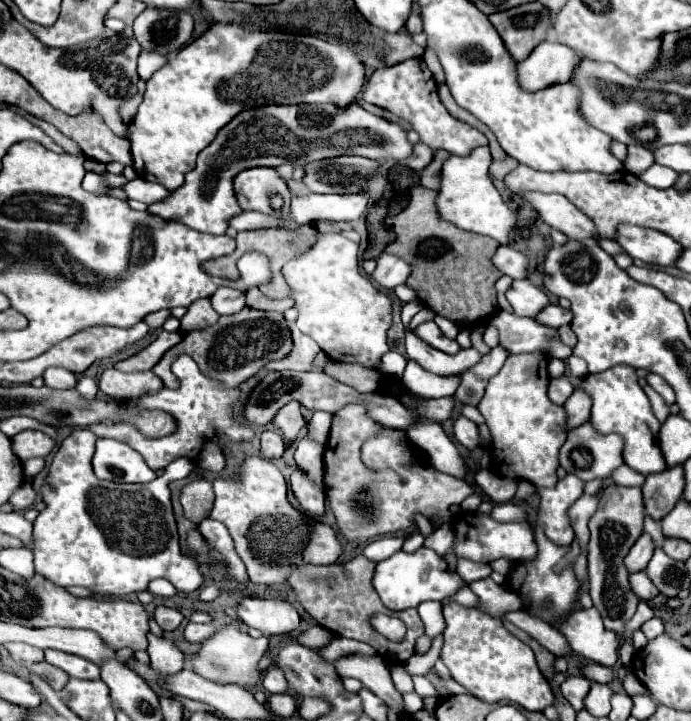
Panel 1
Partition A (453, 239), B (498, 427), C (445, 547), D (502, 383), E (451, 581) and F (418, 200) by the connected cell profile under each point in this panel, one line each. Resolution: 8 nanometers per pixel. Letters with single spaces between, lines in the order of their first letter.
A F
B D
C
E

